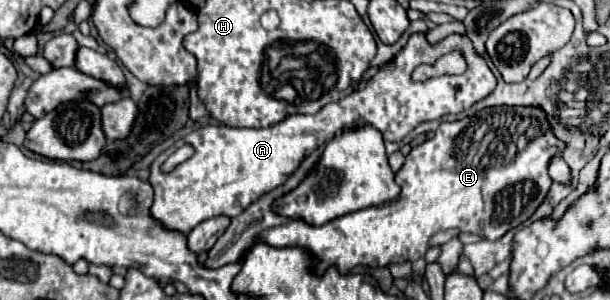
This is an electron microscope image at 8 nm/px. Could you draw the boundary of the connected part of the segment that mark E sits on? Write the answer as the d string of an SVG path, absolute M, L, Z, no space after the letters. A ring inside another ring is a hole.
M491 107L481 111L479 117L473 121L475 123L473 123L471 155L459 155L455 151L455 139L471 123L471 119L441 123L433 139L411 149L411 153L405 157L403 167L395 173L395 183L401 187L399 199L379 207L367 207L355 213L347 213L321 227L313 227L305 221L291 219L281 227L273 227L273 231L261 233L259 241L265 241L273 247L303 247L315 253L315 257L319 259L319 269L337 265L341 275L345 275L355 265L387 267L393 263L417 261L425 255L427 249L451 241L461 231L479 233L481 223L487 219L489 219L489 241L499 239L509 229L527 221L547 195L551 185L547 165L553 155L561 153L561 141L549 131L545 113L537 111L535 107Z

